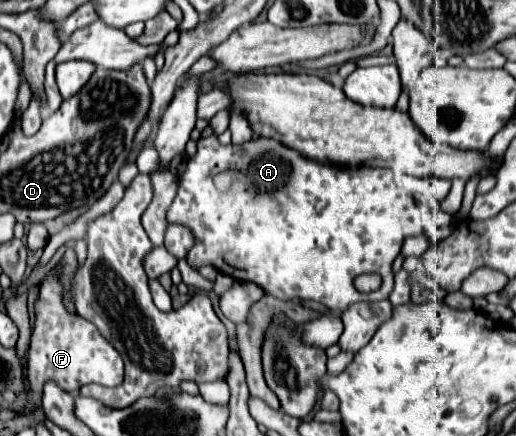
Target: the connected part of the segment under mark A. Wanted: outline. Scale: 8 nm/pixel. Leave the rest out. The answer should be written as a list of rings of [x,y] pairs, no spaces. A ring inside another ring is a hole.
[[[214,135],[200,139],[198,141],[198,153],[188,161],[188,167],[184,171],[184,175],[178,181],[178,195],[174,199],[174,203],[168,209],[168,221],[172,223],[182,223],[188,225],[196,237],[196,245],[194,249],[188,253],[188,263],[196,269],[200,265],[212,265],[218,271],[240,279],[240,281],[254,281],[258,283],[268,295],[282,299],[282,301],[290,301],[294,297],[300,299],[312,299],[318,301],[322,305],[326,305],[328,309],[336,309],[336,311],[344,311],[350,305],[354,305],[356,301],[382,301],[388,299],[392,285],[394,285],[394,275],[392,275],[392,261],[398,257],[400,247],[404,243],[404,237],[414,237],[422,233],[422,223],[418,217],[418,207],[412,201],[410,195],[406,195],[404,191],[400,191],[392,179],[392,171],[390,169],[380,169],[380,167],[342,167],[342,165],[322,165],[320,161],[308,159],[300,153],[296,153],[294,149],[288,149],[286,145],[280,145],[278,141],[272,139],[264,139],[264,137],[254,137],[252,141],[244,143],[244,145],[222,145]],[[362,273],[378,273],[382,277],[382,285],[378,291],[372,293],[360,293],[354,287],[354,279]]]

